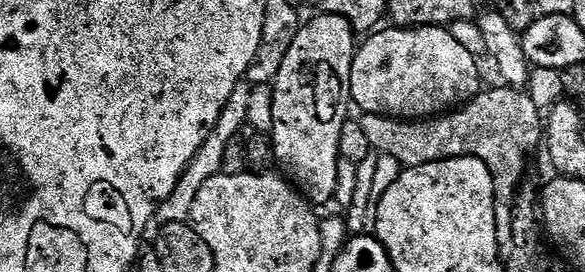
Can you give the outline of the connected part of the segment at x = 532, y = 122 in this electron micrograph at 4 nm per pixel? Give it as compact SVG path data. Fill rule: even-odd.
M498 84L494 90L482 89L477 97L466 102L464 106L446 112L437 117L424 120L406 120L403 118L389 118L386 114L365 114L360 119L362 128L367 134L372 149L378 155L386 154L395 156L395 160L403 168L422 166L423 164L435 164L439 160L451 160L452 158L478 158L487 164L487 168L493 177L495 192L495 224L498 235L505 236L509 233L512 224L513 205L517 194L501 192L502 186L509 186L509 182L523 182L525 165L529 162L529 153L543 142L543 111L535 106L531 96L524 89L513 89L506 84Z

